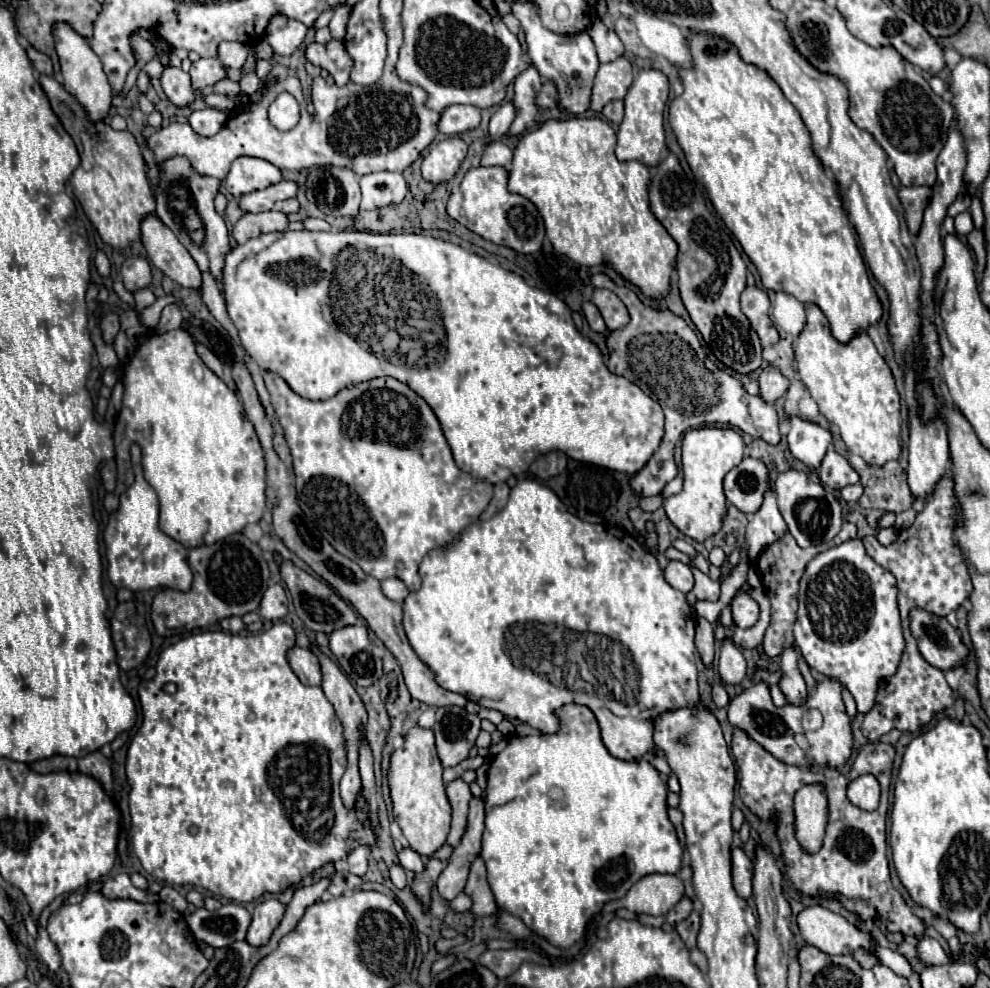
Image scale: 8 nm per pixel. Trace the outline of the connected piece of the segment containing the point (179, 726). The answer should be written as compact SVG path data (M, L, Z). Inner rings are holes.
M279 621L275 623L271 629L263 631L263 633L247 633L247 634L231 634L223 633L223 631L203 631L203 633L195 633L195 635L189 635L173 645L169 645L161 655L159 655L159 661L157 661L157 675L153 681L143 681L139 685L139 701L141 701L141 709L143 709L143 723L139 727L139 731L135 733L131 745L129 745L129 751L127 751L127 765L125 765L125 771L127 771L127 781L131 785L131 791L129 791L129 813L131 813L131 841L133 841L133 853L139 857L143 869L147 873L151 873L155 879L159 881L165 881L167 885L201 885L205 887L207 891L211 891L213 895L221 895L225 899L233 899L233 901L239 901L239 903L249 903L249 901L255 901L267 893L283 893L287 887L291 885L297 885L301 883L301 879L305 879L307 875L311 875L315 869L321 869L323 865L327 863L337 863L337 861L345 861L349 857L349 853L353 853L353 849L357 849L359 845L367 845L367 847L375 847L377 845L377 833L379 833L379 817L375 811L367 811L365 805L363 805L363 819L357 817L357 811L353 809L347 809L343 805L343 799L339 795L339 781L347 769L347 747L345 747L345 737L343 737L343 725L341 721L337 719L335 715L335 709L333 705L329 703L329 699L325 697L323 689L321 687L309 687L309 685L303 685L297 675L291 671L287 659L285 659L285 653L289 647L295 645L295 633L291 629L291 625L287 625L285 621ZM167 683L175 683L177 685L177 691L173 695L165 693L163 687ZM297 811L305 817L305 819L297 819Z

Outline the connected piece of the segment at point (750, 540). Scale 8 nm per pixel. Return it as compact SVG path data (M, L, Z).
M771 489L765 491L763 505L757 513L751 515L751 521L747 525L747 545L749 545L749 559L755 561L757 555L769 547L773 541L777 541L787 531L787 525L777 509L775 493Z

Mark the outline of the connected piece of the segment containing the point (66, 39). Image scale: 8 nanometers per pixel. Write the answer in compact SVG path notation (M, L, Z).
M65 23L55 25L55 51L57 51L59 63L61 63L63 87L83 105L83 109L87 109L87 117L91 117L91 123L103 121L109 115L109 109L111 109L113 89L107 81L107 75L101 67L99 57L93 53L89 43Z

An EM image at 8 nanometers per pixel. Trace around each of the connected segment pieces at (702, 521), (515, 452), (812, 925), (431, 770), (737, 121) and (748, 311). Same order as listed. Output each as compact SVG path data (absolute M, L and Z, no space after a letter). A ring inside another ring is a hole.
M699 427L699 429L689 429L683 435L681 443L681 463L683 463L683 491L677 495L671 495L663 499L663 509L669 521L689 539L693 541L705 541L711 535L715 535L721 529L727 503L723 495L723 477L741 463L745 455L745 443L741 435L727 427Z
M303 229L303 231L285 231L283 237L281 237L281 233L265 233L265 235L259 235L257 239L251 239L251 241L247 241L247 243L243 245L233 247L225 258L223 270L223 297L227 297L227 299L225 299L225 301L227 301L227 313L229 313L231 321L235 323L235 327L237 327L237 331L239 331L239 337L241 337L243 347L247 349L247 353L249 353L249 355L251 355L263 369L273 371L273 373L277 373L279 377L283 377L283 379L287 381L287 385L289 385L297 395L301 395L301 397L305 397L305 399L329 399L329 397L333 397L337 391L341 391L341 389L343 389L345 385L349 385L349 383L361 383L361 381L369 381L369 379L385 377L385 375L395 377L397 381L407 383L417 395L421 395L421 397L429 403L429 407L433 409L433 413L437 415L437 419L439 419L439 423L441 423L443 435L445 435L445 439L447 439L447 443L449 443L449 447L451 447L451 451L453 451L455 463L457 463L463 471L471 473L473 477L477 477L477 479L485 479L485 481L489 481L489 483L493 483L493 485L495 485L495 483L501 483L501 481L507 481L511 475L521 475L521 473L525 473L525 471L529 469L529 465L533 463L535 457L539 457L541 453L549 453L549 451L563 451L563 453L569 455L571 459L577 459L577 461L583 461L583 463L593 463L593 465L599 465L599 467L605 467L605 469L615 469L615 471L619 471L619 473L633 475L633 473L637 473L639 469L645 467L645 463L649 461L649 457L653 455L653 451L659 447L661 437L663 437L663 409L661 409L661 405L659 405L657 401L653 401L651 397L647 397L635 383L627 381L625 377L613 375L613 373L605 367L603 357L601 357L601 351L597 349L595 343L591 343L589 339L585 339L585 337L575 329L575 325L573 325L573 317L571 317L571 309L569 309L561 299L557 299L555 295L545 293L545 291L541 291L541 289L533 289L533 287L529 287L519 275L515 275L515 273L511 273L511 271L505 271L505 269L499 267L499 265L489 263L489 261L486 261L486 257L484 257L484 252L486 253L484 249L478 247L478 254L476 254L469 252L462 246L450 241L435 239L435 237L425 237L425 235L415 235L415 233L403 233L403 235L375 235L375 233L367 233L367 231L337 231L337 233L331 233L331 235L335 235L335 237L333 237L333 239L335 239L335 249L333 249L333 243L331 243L331 249L323 249L323 251L331 251L331 253L327 253L327 257L331 257L331 261L335 261L335 283L333 283L333 263L329 263L327 259L321 257L321 249L317 251L319 241L315 241L315 235L313 235L311 231L305 231L305 229ZM377 267L379 267L379 287L375 285L375 273L377 273Z
M813 905L801 911L797 925L805 943L811 943L829 955L853 955L859 947L867 953L873 953L875 949L875 941L869 931L859 929L845 917L821 905Z
M411 727L405 735L403 749L391 755L389 785L393 799L393 815L399 823L409 847L421 857L431 857L445 841L451 825L451 805L443 783L443 765L439 761L435 739L429 729Z
M693 35L689 49L695 67L679 71L685 91L671 101L669 123L695 179L705 185L715 211L755 263L763 287L771 291L781 289L805 305L817 305L829 319L833 337L841 343L849 343L857 333L881 321L883 305L869 283L851 221L843 211L839 183L825 175L801 115L765 71L743 63L737 49L721 37Z
M747 285L745 291L741 293L741 311L751 321L751 327L757 331L763 347L777 343L777 339L779 339L779 333L769 319L769 307L771 307L771 303L763 289L759 289L755 285Z

